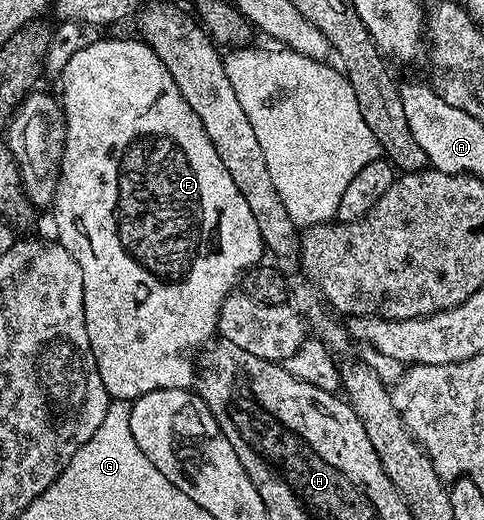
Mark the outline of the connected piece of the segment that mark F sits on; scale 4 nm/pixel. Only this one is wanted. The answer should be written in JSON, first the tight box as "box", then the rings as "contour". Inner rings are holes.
{"box":[51,37,266,403],"contour":[[[105,37],[102,41],[90,40],[89,45],[75,51],[59,76],[61,93],[59,100],[65,110],[65,136],[61,151],[61,163],[57,174],[57,190],[51,206],[53,225],[57,228],[56,240],[79,263],[83,271],[83,303],[87,339],[103,379],[103,387],[110,398],[130,403],[151,391],[160,389],[188,389],[195,381],[195,361],[189,358],[189,349],[200,350],[214,340],[217,333],[217,316],[229,294],[238,288],[239,278],[246,269],[253,268],[266,252],[265,241],[261,238],[259,223],[247,207],[247,199],[235,187],[235,179],[227,175],[219,151],[211,143],[199,115],[191,111],[187,99],[175,87],[175,79],[167,67],[155,55],[155,51],[144,40],[132,41],[129,37]]]}

